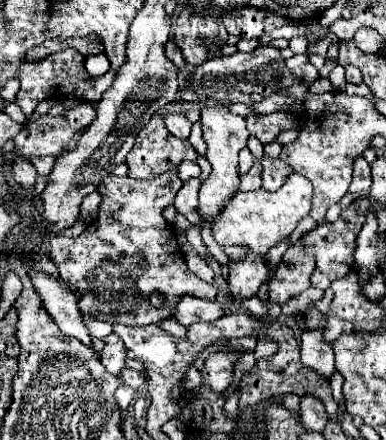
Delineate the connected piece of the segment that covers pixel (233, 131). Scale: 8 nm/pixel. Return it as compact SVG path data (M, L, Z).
M214 106L214 108L202 108L202 132L204 140L208 144L206 158L212 164L212 172L208 180L200 186L200 204L198 204L198 214L200 214L200 228L208 220L212 222L220 210L230 202L230 198L236 194L238 184L240 184L240 174L238 174L238 152L246 146L250 132L246 130L244 118L230 114L226 106Z

